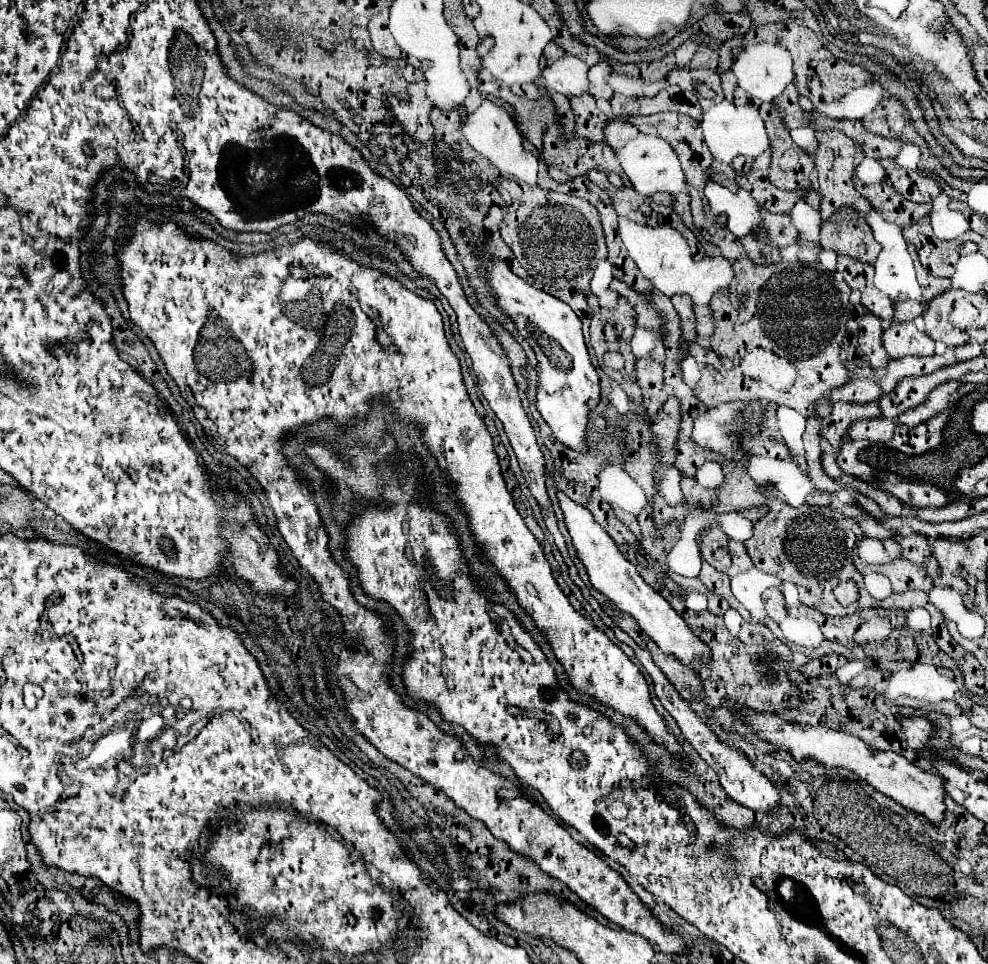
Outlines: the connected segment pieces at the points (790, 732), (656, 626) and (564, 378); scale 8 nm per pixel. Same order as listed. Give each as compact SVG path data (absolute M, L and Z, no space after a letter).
M737 707L737 711L761 735L761 739L767 739L775 747L789 751L797 761L813 759L825 767L851 769L853 773L857 773L859 779L867 781L877 791L889 795L893 801L901 803L905 809L915 811L919 815L925 815L933 825L937 825L943 819L943 809L945 809L945 805L943 805L943 795L945 795L943 779L937 773L923 771L915 763L905 759L903 755L899 755L895 751L879 751L879 749L863 743L857 737L851 737L851 735L841 733L841 731L833 731L833 729L823 727L823 725L817 725L817 727L805 725L803 727L797 723L787 723L787 721L775 717L773 713L755 713L755 711L745 709L745 707Z
M557 491L563 515L565 515L565 525L569 529L569 535L573 539L573 545L577 549L577 555L587 567L589 581L595 589L599 589L607 599L611 599L623 613L629 613L637 619L639 627L661 647L663 653L673 653L681 663L695 663L699 661L709 661L709 649L691 633L689 625L671 609L671 605L653 589L649 587L641 575L637 573L635 565L629 563L613 539L603 531L599 523L593 521L593 515L579 503L571 501L565 493Z
M493 261L479 269L481 275L487 275L491 293L499 299L499 307L515 321L517 331L527 339L537 355L539 367L539 391L537 391L537 409L545 423L551 427L557 441L567 449L577 453L589 453L589 417L601 401L601 381L591 363L583 333L581 319L575 311L565 305L561 299L539 291L519 279L507 263Z

